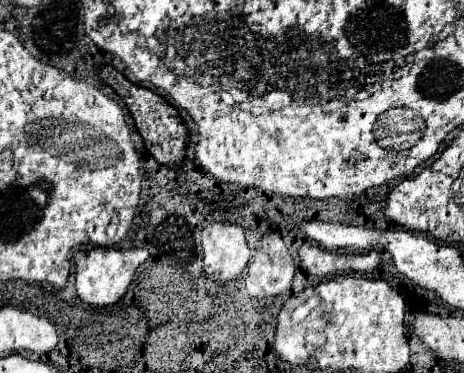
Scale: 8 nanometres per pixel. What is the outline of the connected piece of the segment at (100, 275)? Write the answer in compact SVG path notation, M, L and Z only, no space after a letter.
M96 247L90 252L76 252L76 292L78 298L90 306L112 306L116 304L128 290L136 270L148 258L148 250L130 248L130 250L114 250L114 247Z

